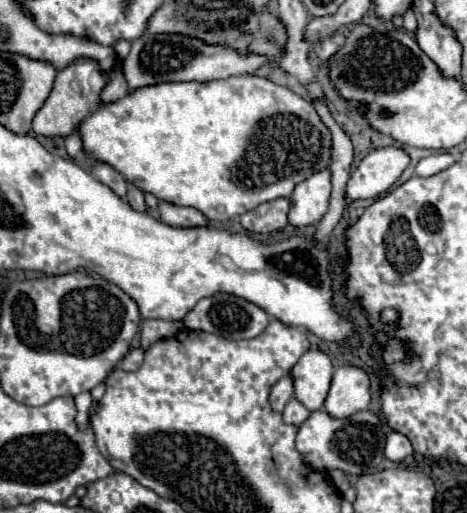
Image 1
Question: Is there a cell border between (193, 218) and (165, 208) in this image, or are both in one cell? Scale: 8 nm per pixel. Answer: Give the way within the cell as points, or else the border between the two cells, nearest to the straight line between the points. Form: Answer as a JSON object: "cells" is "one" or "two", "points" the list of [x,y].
{"cells":"one","points":[[181,211]]}

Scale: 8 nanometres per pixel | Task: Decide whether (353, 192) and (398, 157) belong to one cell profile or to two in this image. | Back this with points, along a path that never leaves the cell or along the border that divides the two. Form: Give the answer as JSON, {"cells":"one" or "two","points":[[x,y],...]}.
{"cells":"one","points":[[374,183]]}

